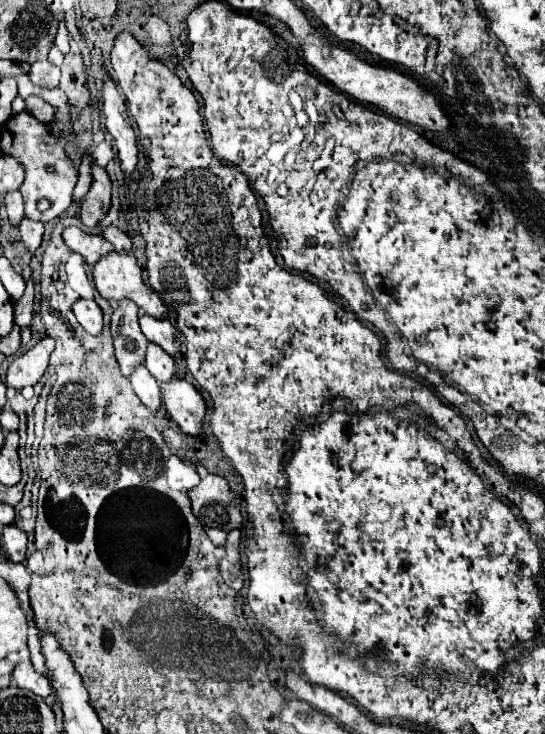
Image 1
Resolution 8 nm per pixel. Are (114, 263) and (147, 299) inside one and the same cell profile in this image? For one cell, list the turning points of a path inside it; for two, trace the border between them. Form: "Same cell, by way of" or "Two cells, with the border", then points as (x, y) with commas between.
Same cell, by way of (122, 283), (142, 293)

